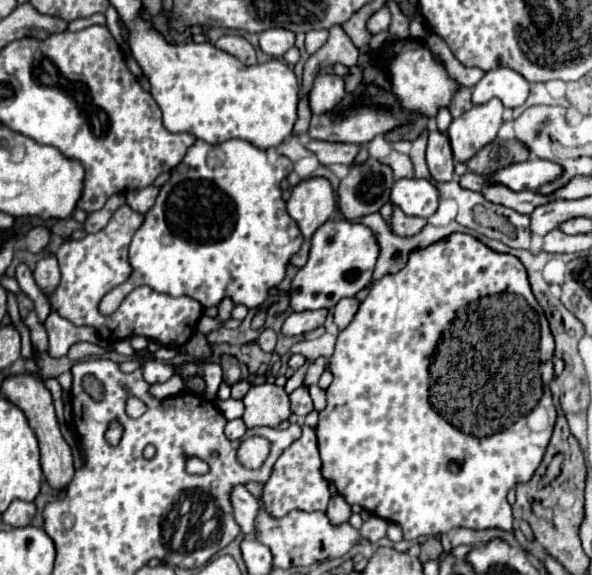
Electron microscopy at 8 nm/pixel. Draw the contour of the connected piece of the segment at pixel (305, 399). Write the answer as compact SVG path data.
M305 385L299 387L299 389L295 389L289 397L291 397L291 411L295 415L299 415L299 419L303 419L305 415L309 415L313 411L313 401L311 401L309 391L307 391Z

